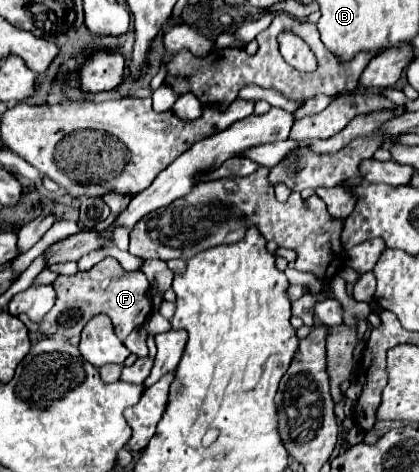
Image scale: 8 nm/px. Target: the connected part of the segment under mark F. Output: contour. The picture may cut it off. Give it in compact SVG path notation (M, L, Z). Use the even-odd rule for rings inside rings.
M105 257L101 263L93 265L89 271L79 271L71 277L59 275L53 287L57 291L57 301L53 309L47 313L47 317L37 325L37 329L43 333L59 333L67 339L77 337L83 325L91 317L103 313L113 321L115 335L121 341L125 341L125 337L133 329L143 327L143 323L153 311L151 299L149 299L149 283L143 271L125 271L115 257Z

